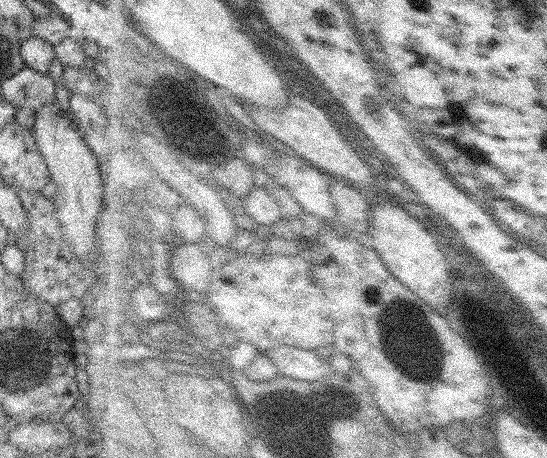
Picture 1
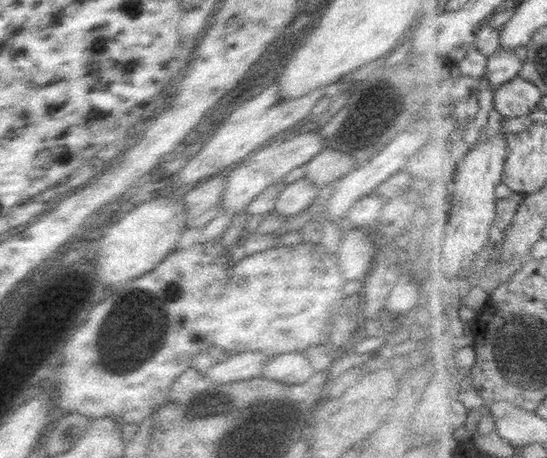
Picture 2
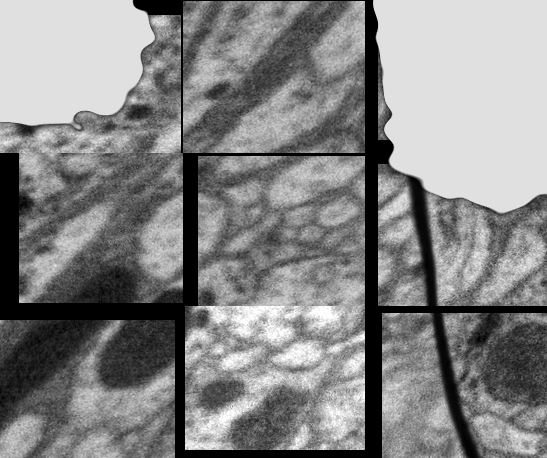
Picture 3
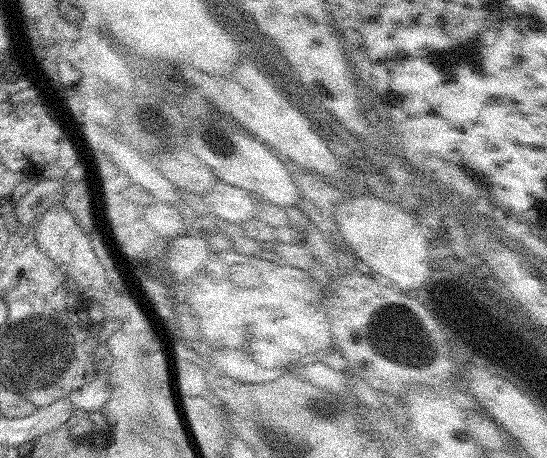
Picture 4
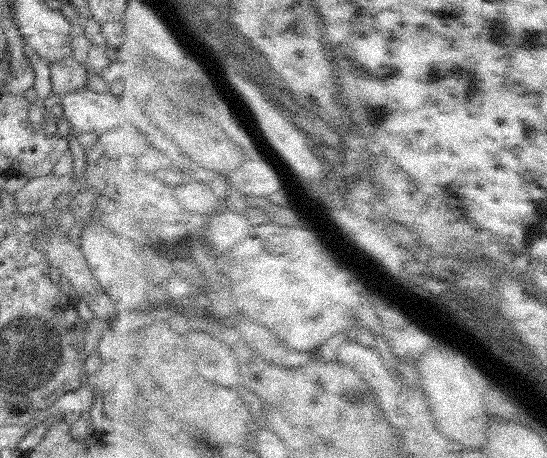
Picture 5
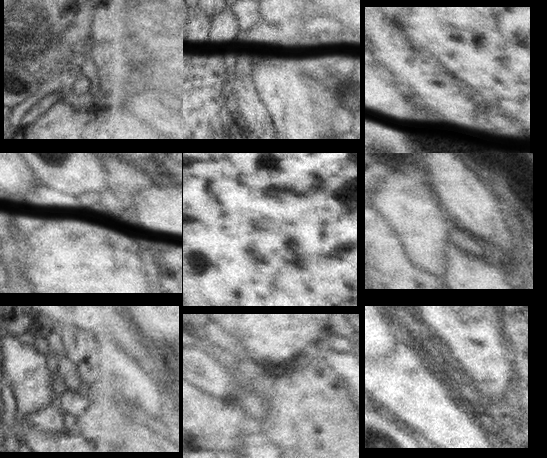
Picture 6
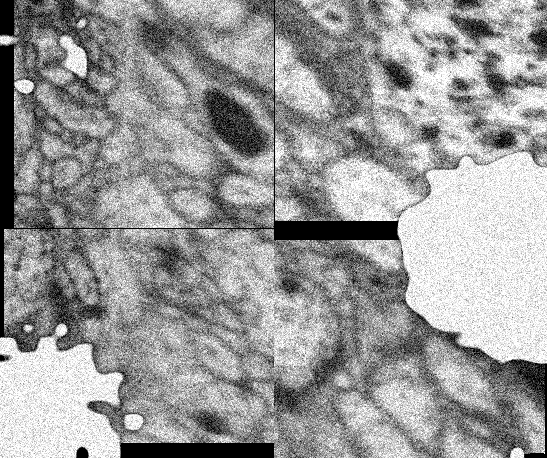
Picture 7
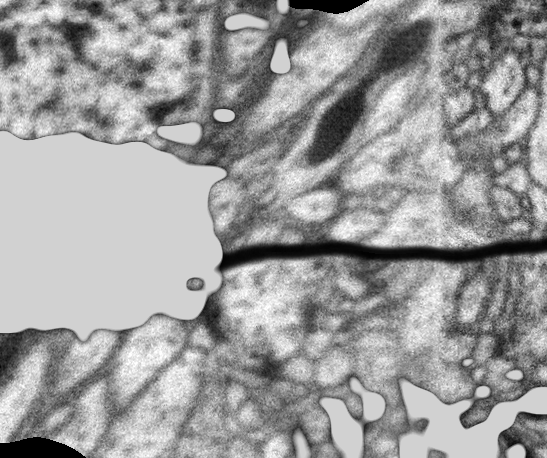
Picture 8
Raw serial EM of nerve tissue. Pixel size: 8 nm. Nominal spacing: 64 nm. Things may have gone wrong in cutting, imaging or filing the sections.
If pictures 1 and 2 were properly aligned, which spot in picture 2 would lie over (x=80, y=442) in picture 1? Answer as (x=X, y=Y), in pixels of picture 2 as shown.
(x=472, y=438)

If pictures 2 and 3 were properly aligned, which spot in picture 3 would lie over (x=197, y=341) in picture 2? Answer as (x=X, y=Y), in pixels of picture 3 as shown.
(x=216, y=331)

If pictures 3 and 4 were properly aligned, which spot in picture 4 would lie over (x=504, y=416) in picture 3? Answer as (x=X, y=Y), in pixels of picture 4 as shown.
(x=43, y=403)

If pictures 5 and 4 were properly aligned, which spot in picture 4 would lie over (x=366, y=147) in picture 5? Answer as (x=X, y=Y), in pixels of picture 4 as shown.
(x=376, y=132)

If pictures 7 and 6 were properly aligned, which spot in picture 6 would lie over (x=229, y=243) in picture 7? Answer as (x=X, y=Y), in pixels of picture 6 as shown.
(x=50, y=228)

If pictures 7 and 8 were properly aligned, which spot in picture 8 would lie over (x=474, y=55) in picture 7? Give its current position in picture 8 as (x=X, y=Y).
(x=78, y=66)

